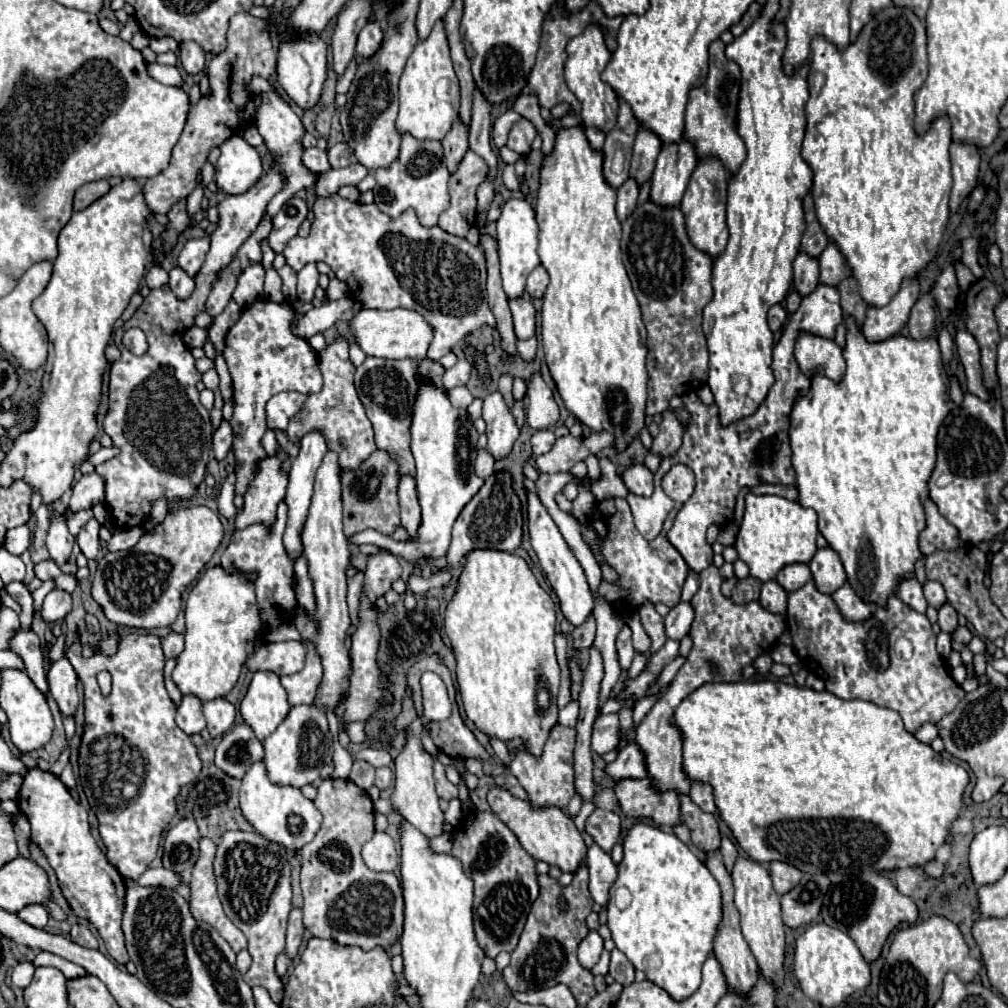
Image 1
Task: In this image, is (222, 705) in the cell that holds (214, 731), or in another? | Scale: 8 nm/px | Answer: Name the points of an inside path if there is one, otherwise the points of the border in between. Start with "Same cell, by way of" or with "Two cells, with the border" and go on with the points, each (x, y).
Same cell, by way of (215, 731), (224, 724)

